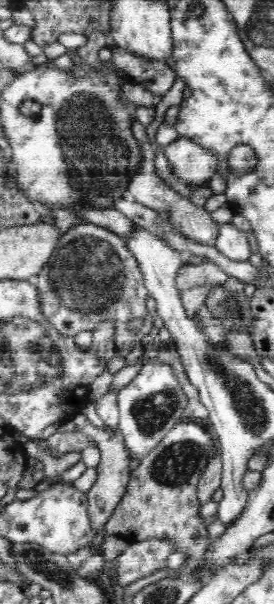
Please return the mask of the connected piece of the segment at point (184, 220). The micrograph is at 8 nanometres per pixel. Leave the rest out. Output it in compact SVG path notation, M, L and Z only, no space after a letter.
M140 142L143 148L143 162L139 166L139 173L131 179L128 186L128 196L132 197L134 202L144 204L158 213L166 213L170 217L171 222L186 238L192 239L206 245L214 245L220 224L212 220L210 212L204 208L197 208L191 201L174 192L172 188L166 186L164 180L156 175L155 154L151 148L150 142Z

